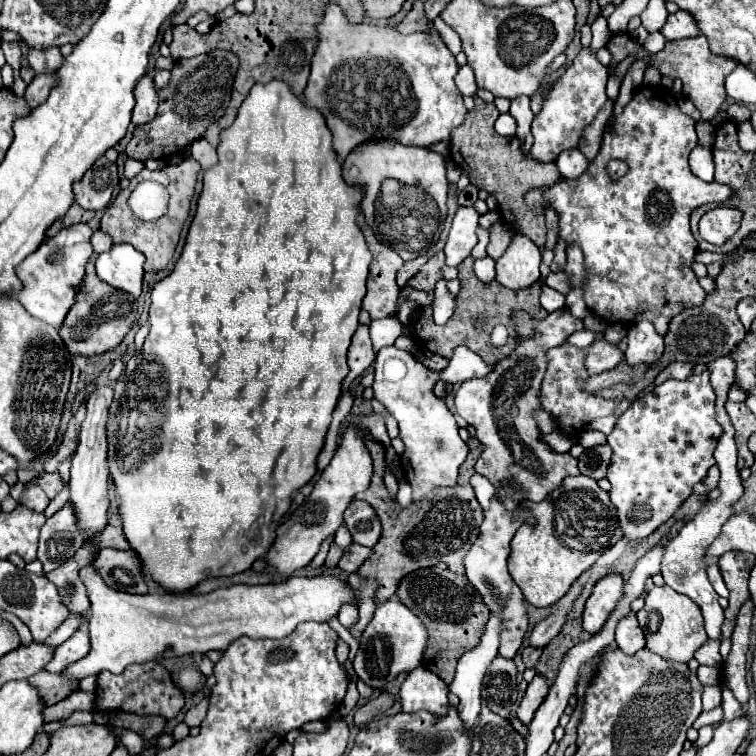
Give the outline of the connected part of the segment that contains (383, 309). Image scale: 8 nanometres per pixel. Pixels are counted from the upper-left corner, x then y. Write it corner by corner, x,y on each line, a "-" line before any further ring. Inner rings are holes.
358,222
368,248
372,252
372,264
370,264
370,274
368,274
368,294
364,296
362,308
376,318
384,316
394,316
396,314
396,300
400,296
400,288
396,284
396,272
402,266
402,258
392,250
386,248
376,240
376,236
366,228
366,222

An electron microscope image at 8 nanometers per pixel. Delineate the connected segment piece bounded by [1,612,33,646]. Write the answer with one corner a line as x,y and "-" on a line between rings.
2,612
1,617
7,619
10,623
13,624
14,628
20,636
21,645
27,646
33,642
30,630
20,619
7,612

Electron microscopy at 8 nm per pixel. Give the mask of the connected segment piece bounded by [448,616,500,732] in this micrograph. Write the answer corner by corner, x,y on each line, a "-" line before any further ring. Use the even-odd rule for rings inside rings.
490,616
490,622
486,626
486,634
482,636
478,648
466,652
456,668
456,676
452,684
448,686
450,692
454,692
460,698
458,714
464,722
464,730
468,732
478,714
480,714
480,684
486,672
486,666
494,660
498,654
498,628
500,628
500,618

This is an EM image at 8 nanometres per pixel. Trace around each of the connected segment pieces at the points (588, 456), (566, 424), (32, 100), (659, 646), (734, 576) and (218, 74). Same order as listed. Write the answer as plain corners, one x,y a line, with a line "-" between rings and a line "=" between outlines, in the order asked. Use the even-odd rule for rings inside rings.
608,444
588,448
588,450
584,450
580,454
578,468
580,468
582,474
586,474
586,476
590,476
594,480
606,478
606,468
610,464
610,456
612,456
612,448
=
570,344
550,348
548,350
548,370
542,380
542,398
540,398
542,406
546,408
546,412
550,412
556,418
558,428
570,436
578,436
584,424
612,414
618,404
616,400
606,400
606,398
594,396
582,390
584,378
588,378
586,368
584,368
584,358
586,358
584,352
=
44,72
42,76
34,76
34,80
26,88
26,100
30,108
42,104
56,84
58,84
58,72
=
654,586
646,594
646,604
640,612
636,612
640,628
646,634
646,648
660,654
668,660
678,662
690,662
694,658
694,652
706,642
706,630
702,620
702,610
698,604
694,604
688,596
682,596
674,592
670,586
=
728,552
724,556
718,558
718,566
720,572
724,576
726,588
730,590
730,598
728,598
728,608
724,610
724,624
722,624
722,638
730,638
734,624
736,624
736,616
738,610
742,608
742,604
750,598
748,592
748,576
750,576
750,568
746,566
746,560
750,556
746,552
=
214,50
188,60
178,60
172,68
172,78
166,88
158,90
160,106
154,120
136,126
132,140
126,146
128,158
146,162
148,158
170,158
184,146
198,140
208,124
220,120
228,108
232,82
238,70
238,56
226,50

